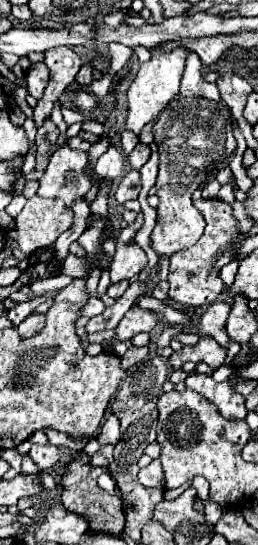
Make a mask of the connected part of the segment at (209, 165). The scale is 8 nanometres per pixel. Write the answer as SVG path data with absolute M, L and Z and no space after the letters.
M174 99L154 125L154 141L160 153L158 171L158 223L150 235L150 245L158 257L170 257L188 249L204 231L204 217L192 205L192 193L202 187L208 171L218 171L236 149L236 139L230 127L228 107L208 99Z

